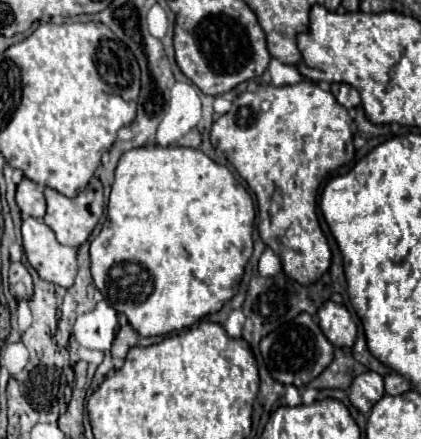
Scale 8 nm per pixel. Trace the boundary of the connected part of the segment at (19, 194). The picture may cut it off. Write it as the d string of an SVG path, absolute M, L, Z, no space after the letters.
M24 178L18 184L16 190L16 202L18 208L22 210L22 214L26 216L34 216L34 218L42 218L46 214L46 200L44 200L44 188L28 178Z

